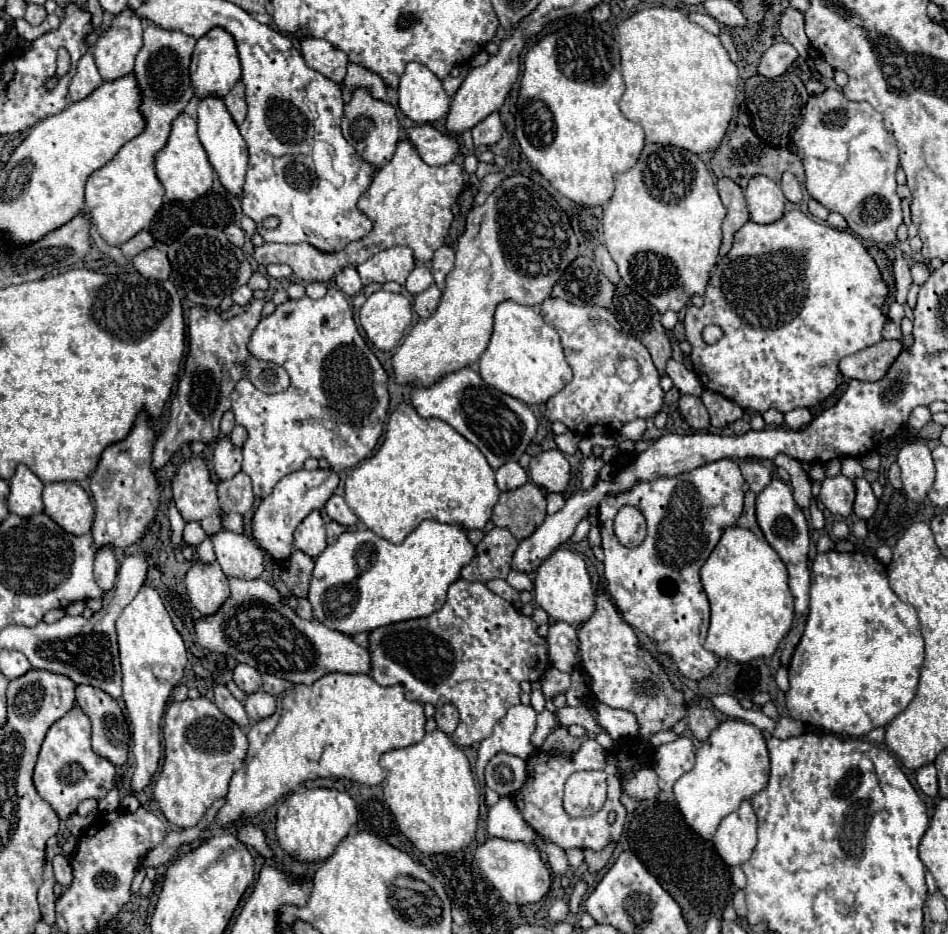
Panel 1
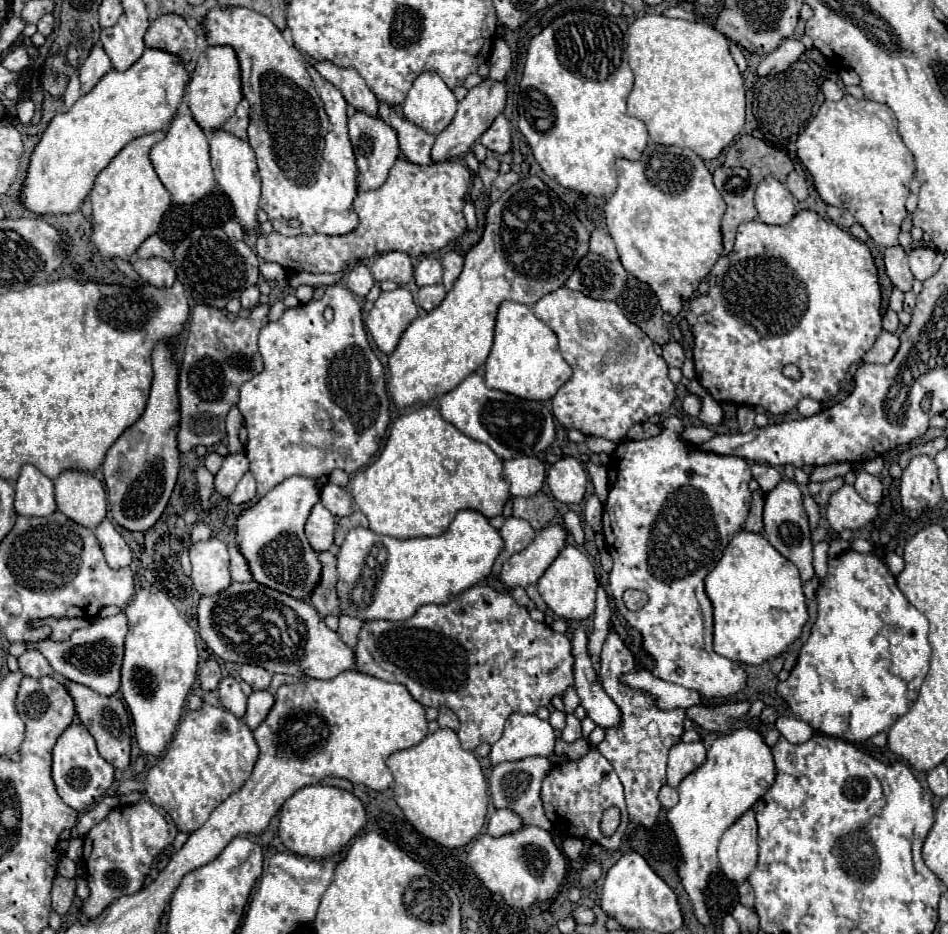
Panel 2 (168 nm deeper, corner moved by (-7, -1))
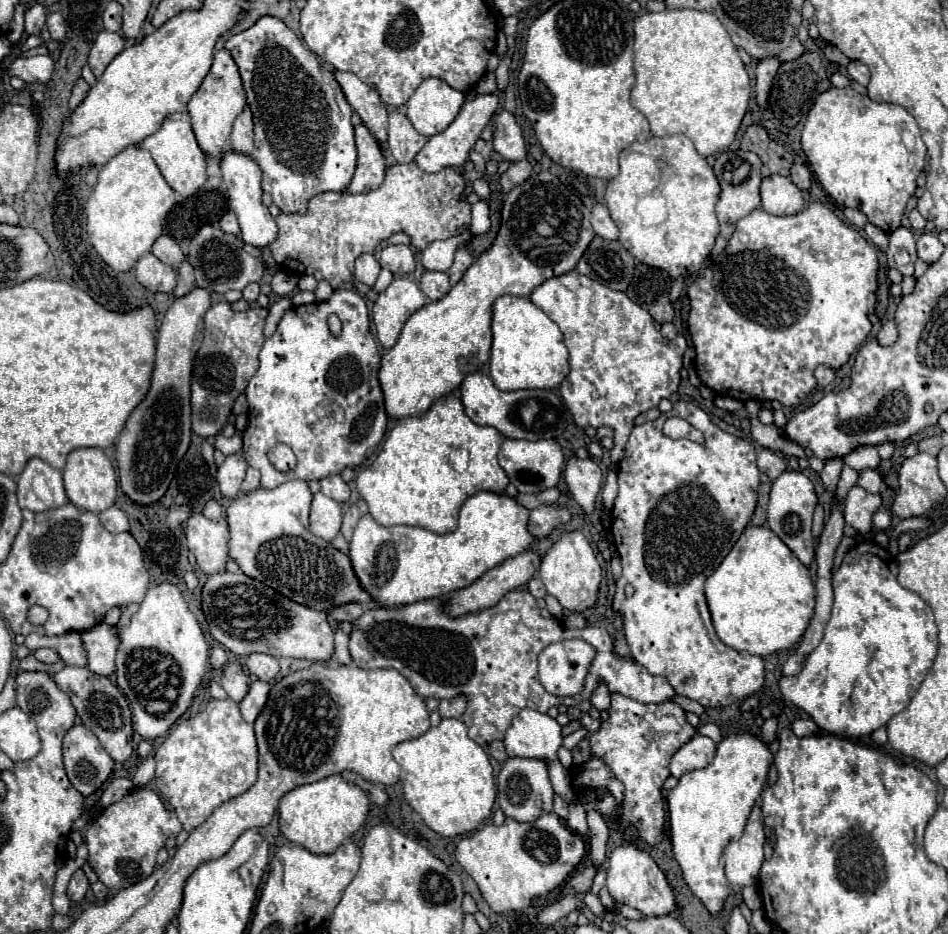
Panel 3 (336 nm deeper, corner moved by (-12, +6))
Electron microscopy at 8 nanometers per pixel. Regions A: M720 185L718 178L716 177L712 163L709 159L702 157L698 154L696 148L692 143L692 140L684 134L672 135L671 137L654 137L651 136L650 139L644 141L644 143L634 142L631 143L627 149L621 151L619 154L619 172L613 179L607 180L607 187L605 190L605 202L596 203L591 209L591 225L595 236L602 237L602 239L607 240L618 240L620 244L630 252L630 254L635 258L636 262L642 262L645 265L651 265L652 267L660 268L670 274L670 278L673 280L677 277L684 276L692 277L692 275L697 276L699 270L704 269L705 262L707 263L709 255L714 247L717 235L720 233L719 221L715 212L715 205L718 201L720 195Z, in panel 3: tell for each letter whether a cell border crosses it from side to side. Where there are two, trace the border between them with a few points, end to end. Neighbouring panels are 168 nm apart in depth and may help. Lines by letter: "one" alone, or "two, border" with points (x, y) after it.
A: two, border (604, 203), (609, 216), (617, 228), (617, 239)

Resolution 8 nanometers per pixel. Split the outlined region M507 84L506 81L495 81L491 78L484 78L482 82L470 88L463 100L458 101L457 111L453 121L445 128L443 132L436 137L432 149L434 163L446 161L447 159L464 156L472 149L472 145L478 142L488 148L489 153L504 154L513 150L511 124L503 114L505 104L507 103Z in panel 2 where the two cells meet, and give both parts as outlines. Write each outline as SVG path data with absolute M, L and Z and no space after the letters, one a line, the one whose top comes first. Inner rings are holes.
M484 78L482 82L470 88L463 100L458 101L457 111L453 121L443 132L436 137L432 149L434 163L446 161L447 159L464 156L472 149L472 145L479 141L482 134L493 124L495 118L502 114L507 103L507 84L506 81L495 81L491 78Z
M503 113L499 114L493 124L479 138L478 143L488 148L491 154L504 154L511 149L513 150L512 136L514 135L514 131L511 132L511 124L513 122L508 120Z

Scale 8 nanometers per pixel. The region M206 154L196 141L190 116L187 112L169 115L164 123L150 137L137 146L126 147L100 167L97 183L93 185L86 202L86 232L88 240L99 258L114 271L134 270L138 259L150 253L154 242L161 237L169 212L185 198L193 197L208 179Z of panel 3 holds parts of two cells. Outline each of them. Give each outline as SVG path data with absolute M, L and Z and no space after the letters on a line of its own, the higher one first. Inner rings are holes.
M176 112L169 115L158 128L158 131L155 131L150 137L146 137L137 146L152 154L166 183L184 198L193 197L195 193L199 192L209 177L206 154L200 149L198 141L196 141L187 112Z
M138 146L126 147L124 151L112 157L108 163L100 167L97 179L98 182L93 185L90 198L86 202L88 240L106 266L110 266L114 271L134 270L138 259L150 253L156 239L163 234L169 212L185 198L180 193L173 191L166 183L152 154Z

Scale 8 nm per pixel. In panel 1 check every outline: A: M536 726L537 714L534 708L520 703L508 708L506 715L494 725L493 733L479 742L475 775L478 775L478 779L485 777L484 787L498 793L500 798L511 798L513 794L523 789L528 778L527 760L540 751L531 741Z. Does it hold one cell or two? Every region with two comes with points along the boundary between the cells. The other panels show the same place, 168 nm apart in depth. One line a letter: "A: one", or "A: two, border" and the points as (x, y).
A: two, border (526, 760), (520, 756), (498, 752), (485, 765), (485, 776)

